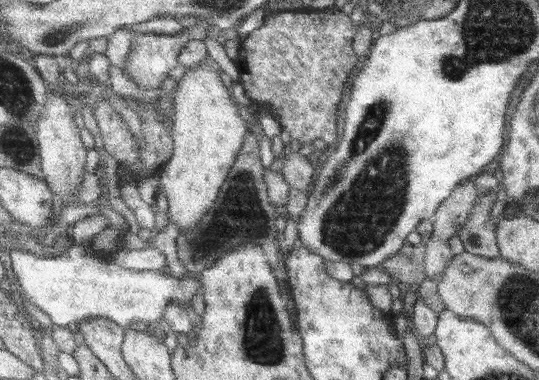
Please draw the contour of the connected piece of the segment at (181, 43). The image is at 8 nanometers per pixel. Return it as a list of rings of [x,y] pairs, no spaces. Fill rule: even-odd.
[[[198,20],[195,26],[187,28],[182,35],[160,35],[136,33],[131,52],[127,57],[126,74],[140,89],[159,88],[161,83],[168,79],[168,73],[174,67],[180,66],[180,54],[190,40],[203,40],[213,35],[215,31],[210,26],[209,21]]]

